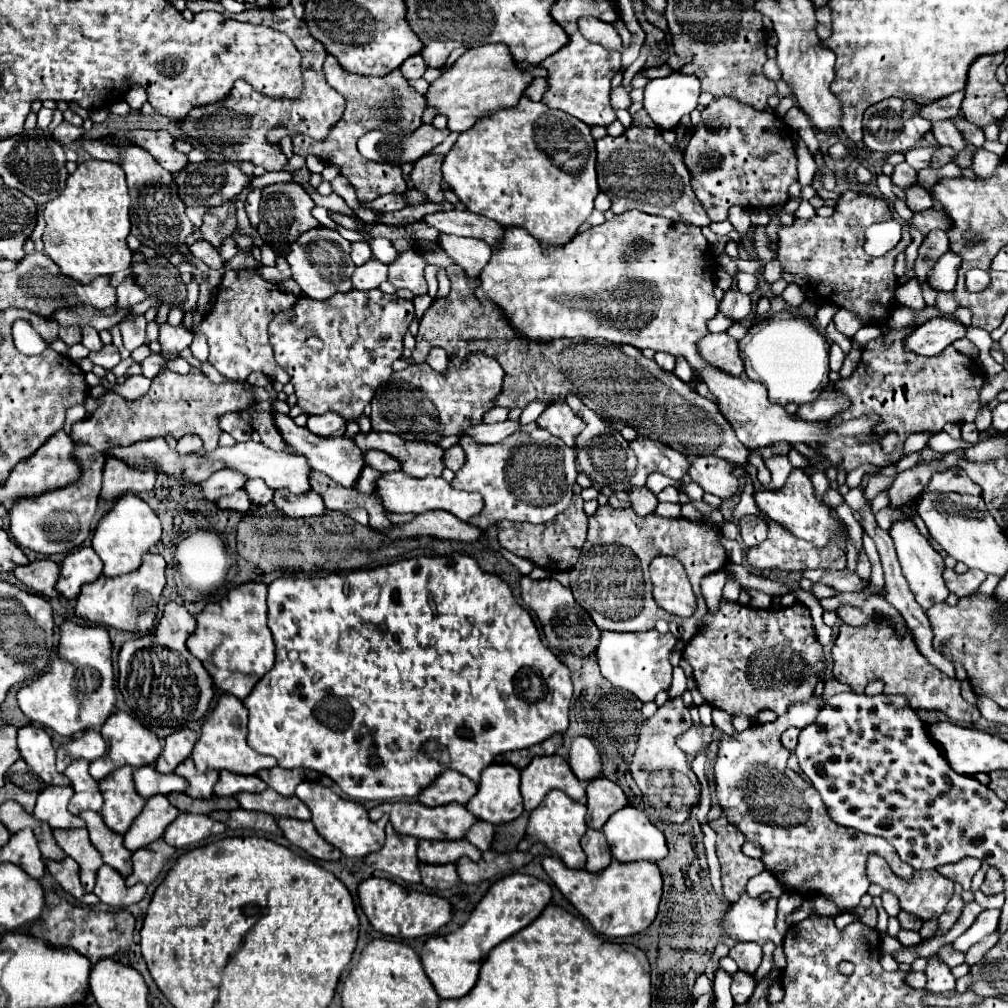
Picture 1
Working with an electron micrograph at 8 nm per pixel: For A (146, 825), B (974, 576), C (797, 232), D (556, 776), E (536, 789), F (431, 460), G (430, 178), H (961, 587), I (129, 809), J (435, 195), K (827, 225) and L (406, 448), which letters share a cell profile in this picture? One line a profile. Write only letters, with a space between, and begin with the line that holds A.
A
B H
C K
D E
F L
G J
I

